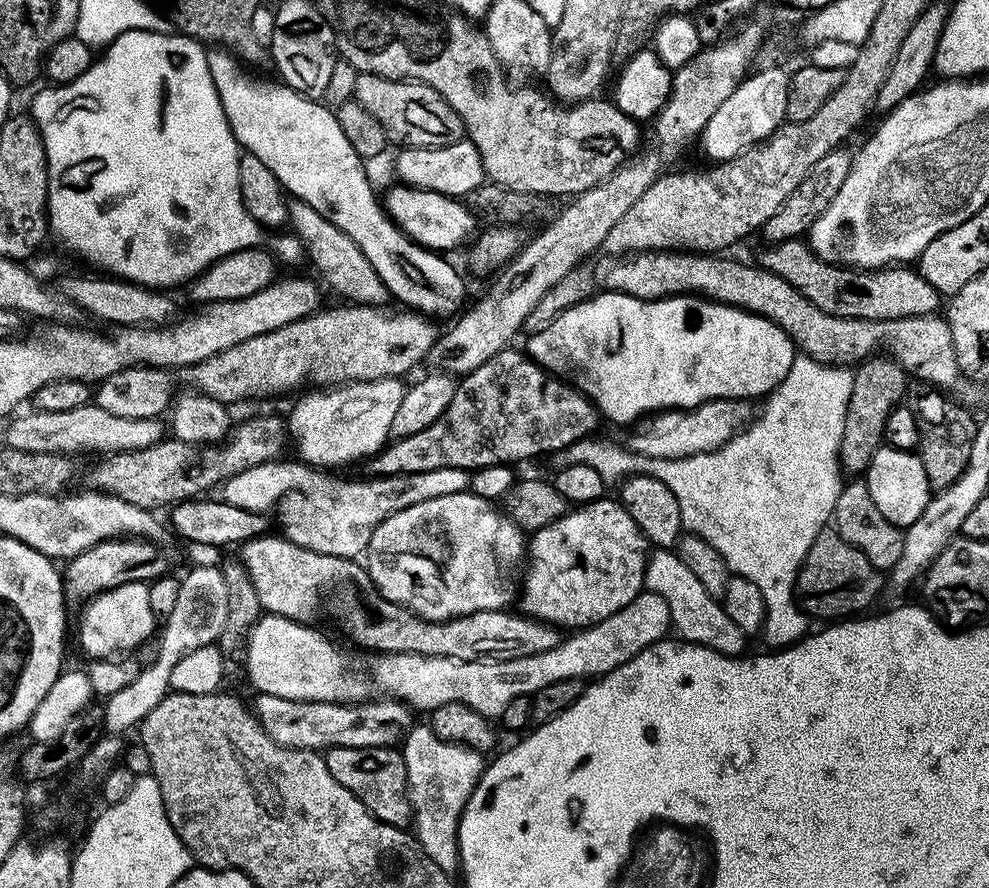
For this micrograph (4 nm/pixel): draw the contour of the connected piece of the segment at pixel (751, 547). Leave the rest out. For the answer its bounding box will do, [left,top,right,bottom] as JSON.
[566,354,852,646]

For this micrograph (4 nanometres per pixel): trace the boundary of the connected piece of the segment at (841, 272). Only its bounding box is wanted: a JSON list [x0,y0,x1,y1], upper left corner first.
[759,239,942,320]

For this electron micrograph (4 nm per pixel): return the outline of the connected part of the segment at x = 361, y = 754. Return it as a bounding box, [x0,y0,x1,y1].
[324,748,413,829]

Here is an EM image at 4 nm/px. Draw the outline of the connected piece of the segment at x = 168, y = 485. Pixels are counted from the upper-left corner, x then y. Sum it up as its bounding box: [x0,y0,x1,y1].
[87,416,286,510]

